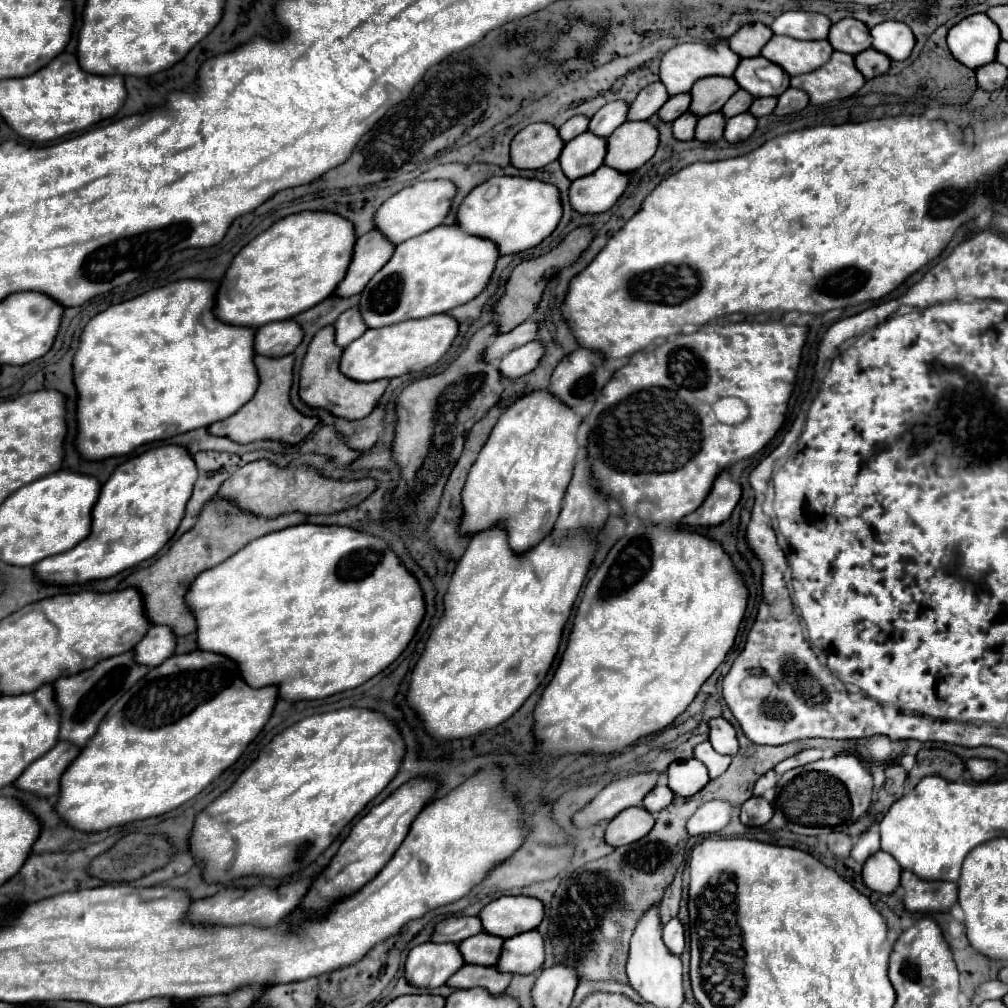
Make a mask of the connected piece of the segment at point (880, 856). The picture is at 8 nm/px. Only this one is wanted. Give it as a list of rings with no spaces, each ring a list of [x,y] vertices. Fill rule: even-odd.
[[[879,850],[863,864],[863,882],[879,894],[895,894],[899,888],[901,868],[893,856]]]

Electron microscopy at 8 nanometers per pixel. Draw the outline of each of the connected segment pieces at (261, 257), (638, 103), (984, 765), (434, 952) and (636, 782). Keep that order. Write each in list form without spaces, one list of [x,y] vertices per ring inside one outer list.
[[[305,210],[281,218],[235,256],[221,280],[215,314],[227,324],[251,328],[295,318],[337,290],[349,270],[355,242],[355,226],[335,212]]]
[[[653,82],[639,92],[639,96],[635,98],[635,102],[629,108],[627,118],[629,120],[647,120],[655,112],[659,112],[659,108],[667,102],[667,98],[669,98],[669,94],[665,90],[665,84]]]
[[[971,758],[971,760],[967,760],[965,764],[967,764],[967,770],[973,774],[973,778],[975,778],[977,782],[989,780],[989,778],[995,774],[995,770],[997,770],[997,764],[995,764],[993,760]]]
[[[423,942],[415,946],[405,962],[405,978],[417,988],[443,986],[465,964],[453,942]]]
[[[639,772],[613,780],[573,816],[573,822],[577,826],[609,822],[625,808],[641,806],[643,798],[657,786],[659,780],[663,780],[663,776],[665,772]]]

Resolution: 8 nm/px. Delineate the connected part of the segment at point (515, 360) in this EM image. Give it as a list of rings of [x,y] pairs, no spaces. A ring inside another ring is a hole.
[[[541,340],[527,342],[521,348],[513,350],[511,354],[507,354],[499,362],[499,370],[507,378],[519,378],[519,376],[531,372],[539,364],[543,354],[545,354],[545,344]]]

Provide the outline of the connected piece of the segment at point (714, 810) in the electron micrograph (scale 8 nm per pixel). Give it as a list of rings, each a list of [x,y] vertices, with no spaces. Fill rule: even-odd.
[[[711,800],[705,802],[687,822],[687,832],[691,836],[705,836],[705,834],[717,834],[723,830],[731,816],[735,812],[735,806],[727,800]]]

